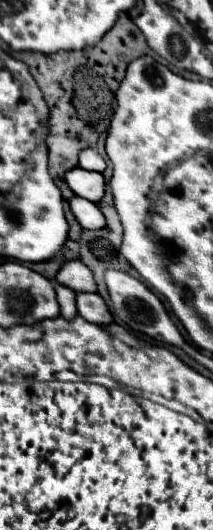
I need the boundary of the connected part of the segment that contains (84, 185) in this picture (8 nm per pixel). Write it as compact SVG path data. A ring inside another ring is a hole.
M72 168L66 172L66 182L76 196L86 198L90 202L100 202L104 196L104 176L100 172Z

